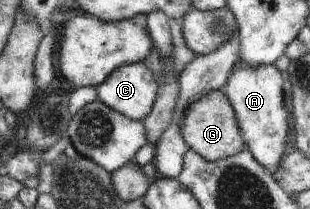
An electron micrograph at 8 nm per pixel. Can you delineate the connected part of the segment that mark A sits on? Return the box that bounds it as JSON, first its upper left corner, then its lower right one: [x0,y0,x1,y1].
[219,59,288,174]

